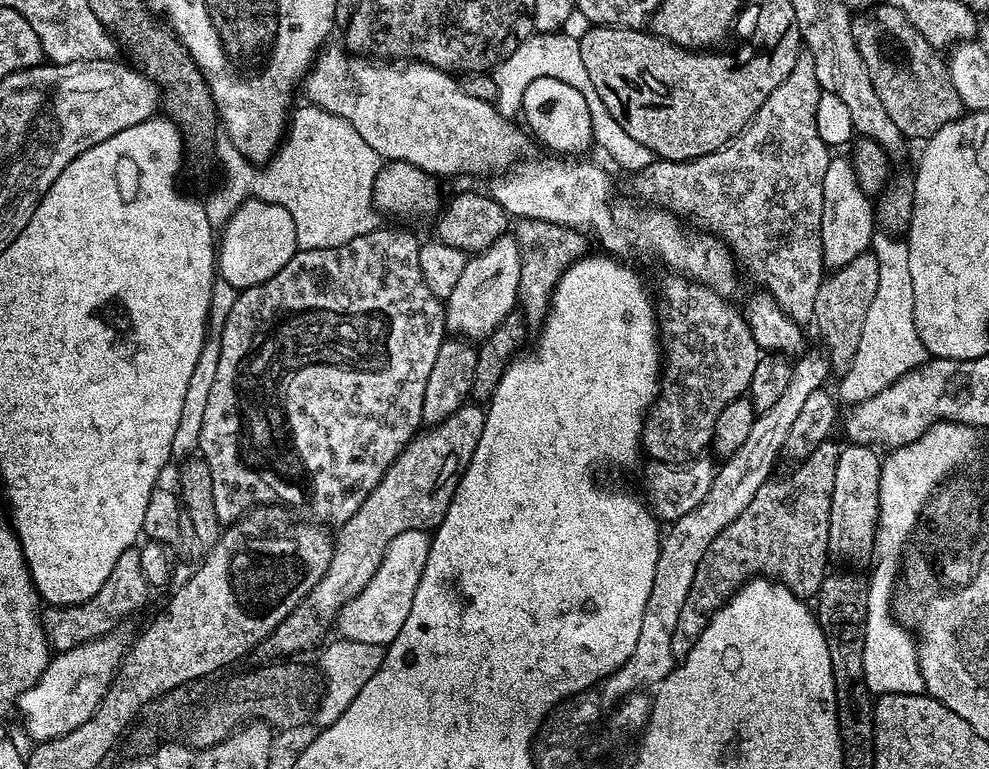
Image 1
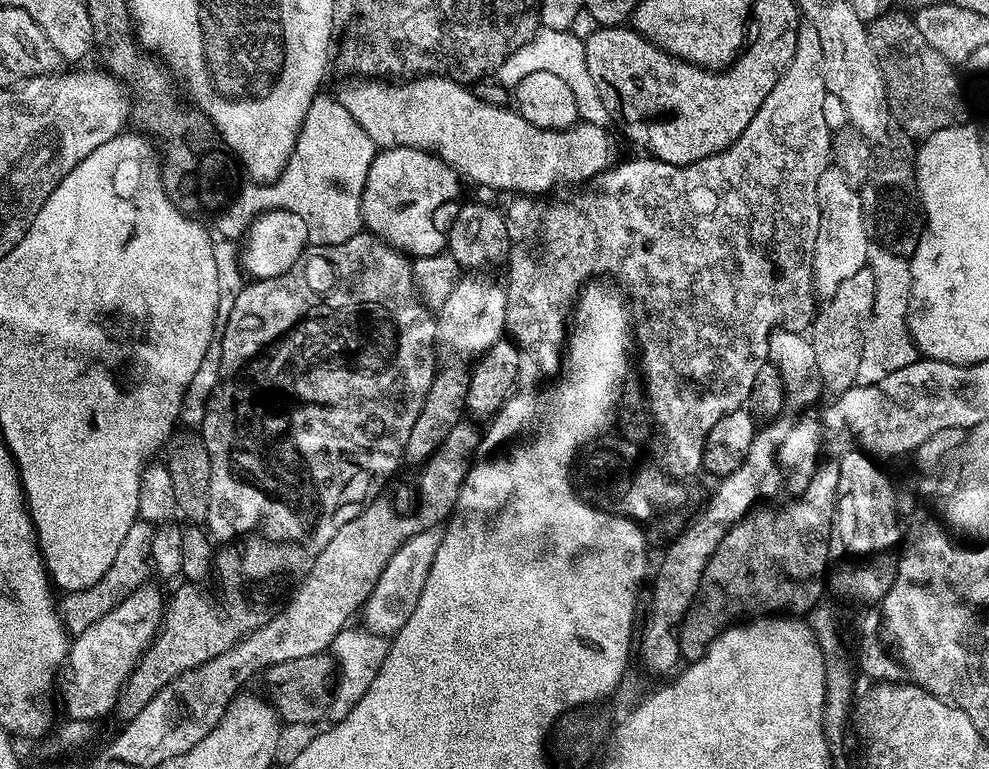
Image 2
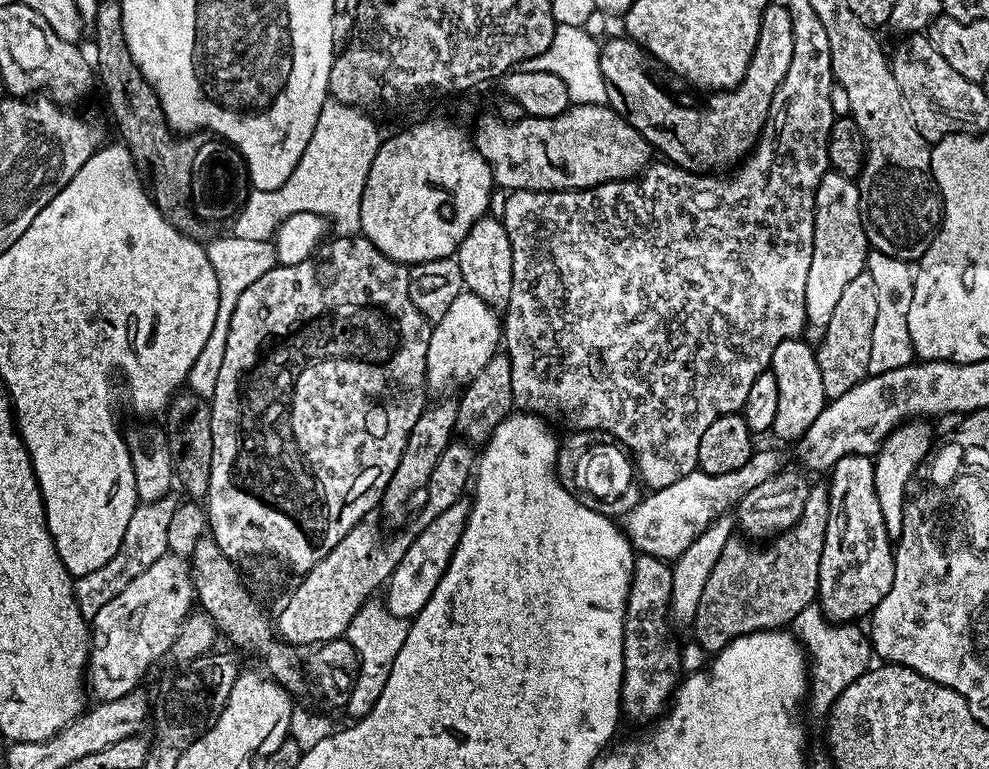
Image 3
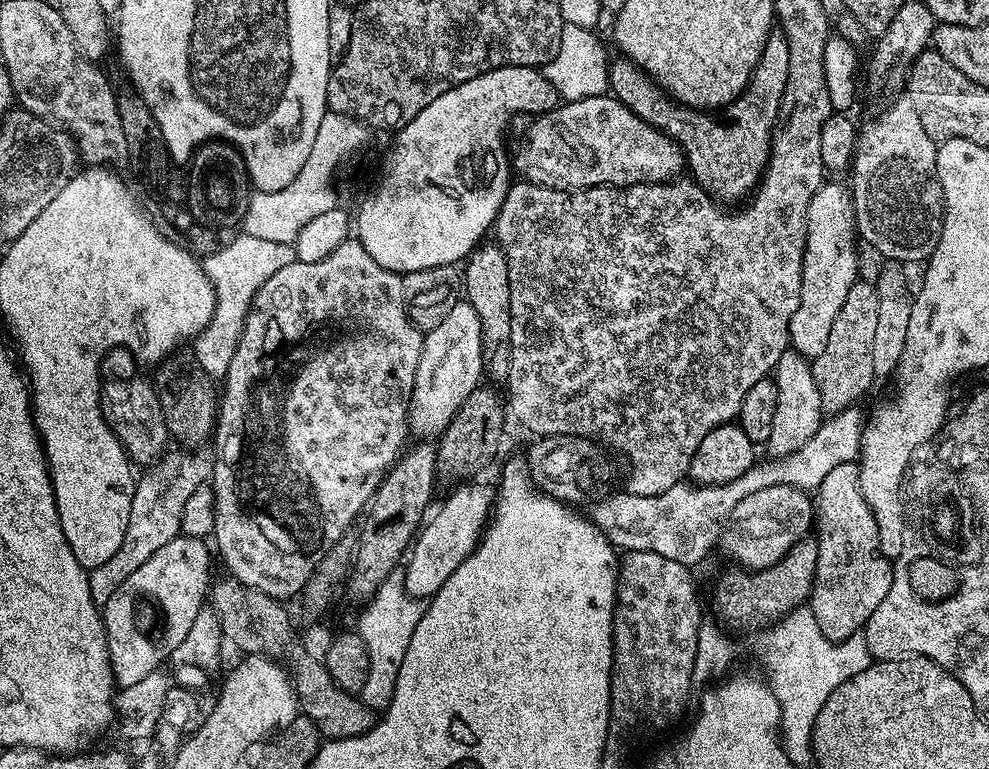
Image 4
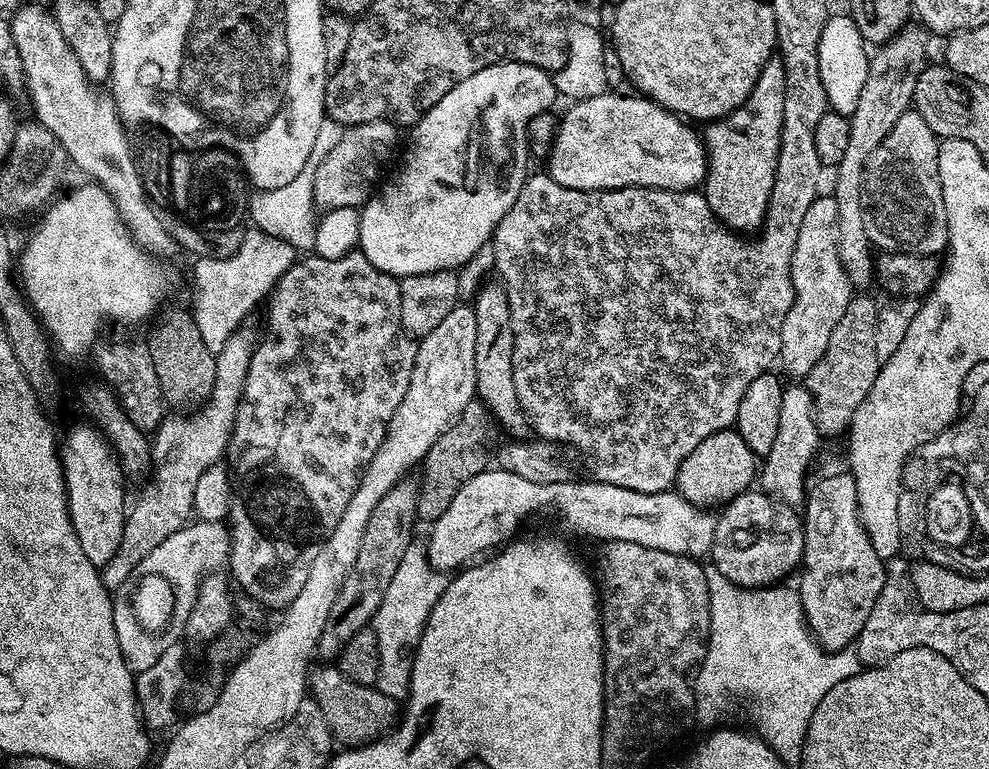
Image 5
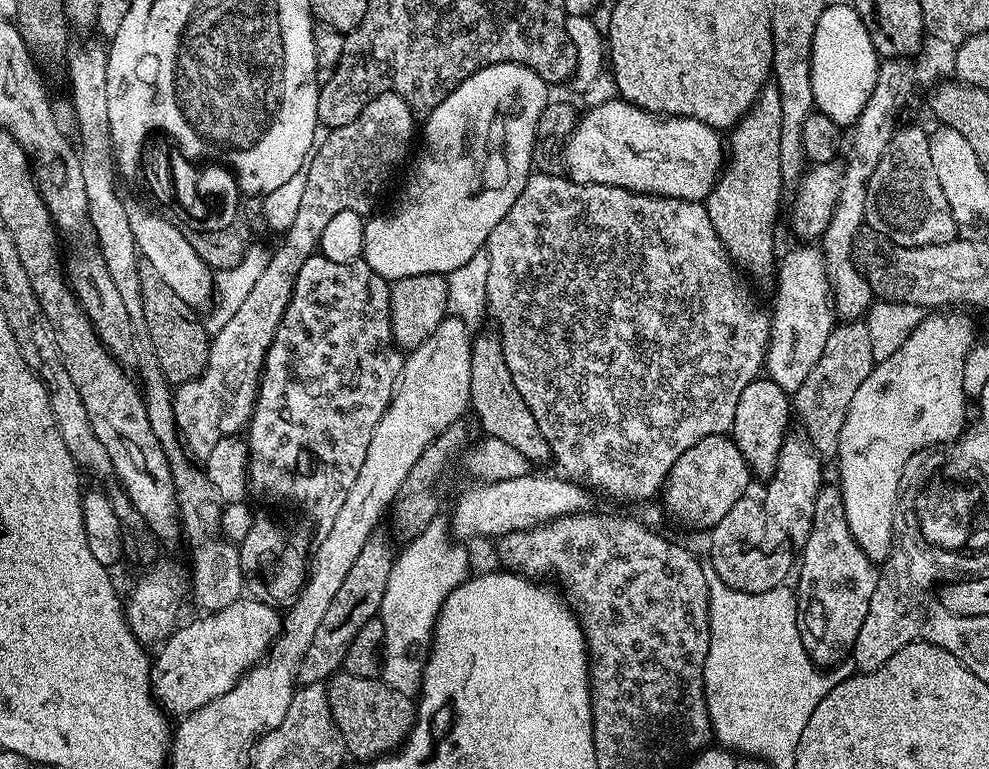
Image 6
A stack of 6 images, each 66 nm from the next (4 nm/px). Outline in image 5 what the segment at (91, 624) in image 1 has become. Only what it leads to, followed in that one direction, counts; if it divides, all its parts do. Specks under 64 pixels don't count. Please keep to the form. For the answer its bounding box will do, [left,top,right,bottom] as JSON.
[100,326,258,590]

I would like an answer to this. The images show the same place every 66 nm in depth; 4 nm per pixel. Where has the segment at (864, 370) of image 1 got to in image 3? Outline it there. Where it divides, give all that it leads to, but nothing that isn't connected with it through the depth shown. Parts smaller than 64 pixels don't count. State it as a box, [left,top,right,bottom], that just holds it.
[866,250,914,376]

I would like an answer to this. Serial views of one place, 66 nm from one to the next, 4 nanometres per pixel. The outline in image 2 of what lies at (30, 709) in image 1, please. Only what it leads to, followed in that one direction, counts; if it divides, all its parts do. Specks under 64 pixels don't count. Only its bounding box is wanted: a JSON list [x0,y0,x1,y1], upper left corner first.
[58,584,166,721]

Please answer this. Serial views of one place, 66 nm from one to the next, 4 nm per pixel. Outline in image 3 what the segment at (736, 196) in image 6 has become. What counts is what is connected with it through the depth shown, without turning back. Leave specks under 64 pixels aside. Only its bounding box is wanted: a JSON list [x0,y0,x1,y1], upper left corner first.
[600,2,794,174]

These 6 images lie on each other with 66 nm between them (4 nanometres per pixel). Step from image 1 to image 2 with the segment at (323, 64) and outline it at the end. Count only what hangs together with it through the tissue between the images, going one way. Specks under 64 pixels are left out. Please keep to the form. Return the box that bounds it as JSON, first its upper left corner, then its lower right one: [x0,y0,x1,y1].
[334,76,617,194]

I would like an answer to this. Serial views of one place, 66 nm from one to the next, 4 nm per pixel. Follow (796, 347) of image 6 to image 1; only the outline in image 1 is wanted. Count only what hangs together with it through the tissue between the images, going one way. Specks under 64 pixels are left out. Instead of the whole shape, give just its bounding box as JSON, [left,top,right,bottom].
[822,155,874,270]

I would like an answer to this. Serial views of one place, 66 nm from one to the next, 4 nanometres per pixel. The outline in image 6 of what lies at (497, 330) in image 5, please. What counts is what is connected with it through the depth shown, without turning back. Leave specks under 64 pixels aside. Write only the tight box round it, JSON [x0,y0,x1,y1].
[468,327,552,462]

